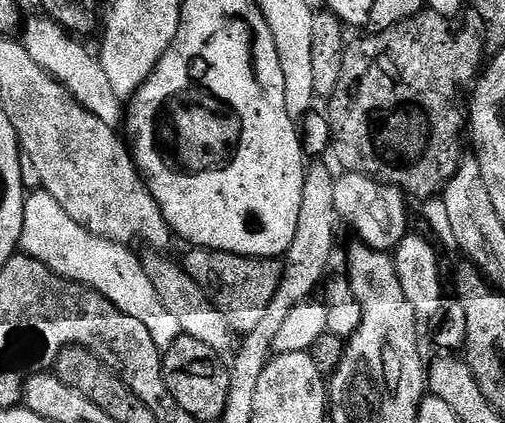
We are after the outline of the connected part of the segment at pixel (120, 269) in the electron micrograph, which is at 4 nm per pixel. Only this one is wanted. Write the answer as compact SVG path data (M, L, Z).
M43 190L30 191L25 197L25 209L23 210L23 234L21 235L20 251L26 256L38 260L47 266L56 276L62 276L64 280L69 280L72 284L81 284L84 288L90 288L92 292L97 292L101 286L105 286L109 292L119 294L129 298L131 302L139 304L141 308L162 308L163 298L159 298L159 293L155 286L151 286L151 278L147 274L142 257L137 257L135 253L126 245L117 244L113 240L107 240L102 236L96 236L88 228L81 225L61 206Z

